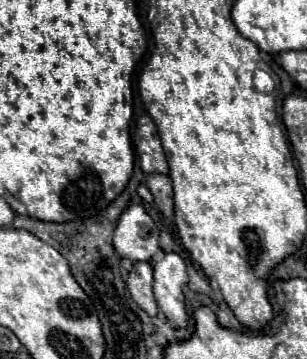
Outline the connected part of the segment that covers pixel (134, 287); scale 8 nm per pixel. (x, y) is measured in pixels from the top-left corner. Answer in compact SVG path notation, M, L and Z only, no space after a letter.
M136 262L128 276L128 292L134 298L134 302L150 316L156 316L158 306L156 298L152 294L152 264L150 262Z

